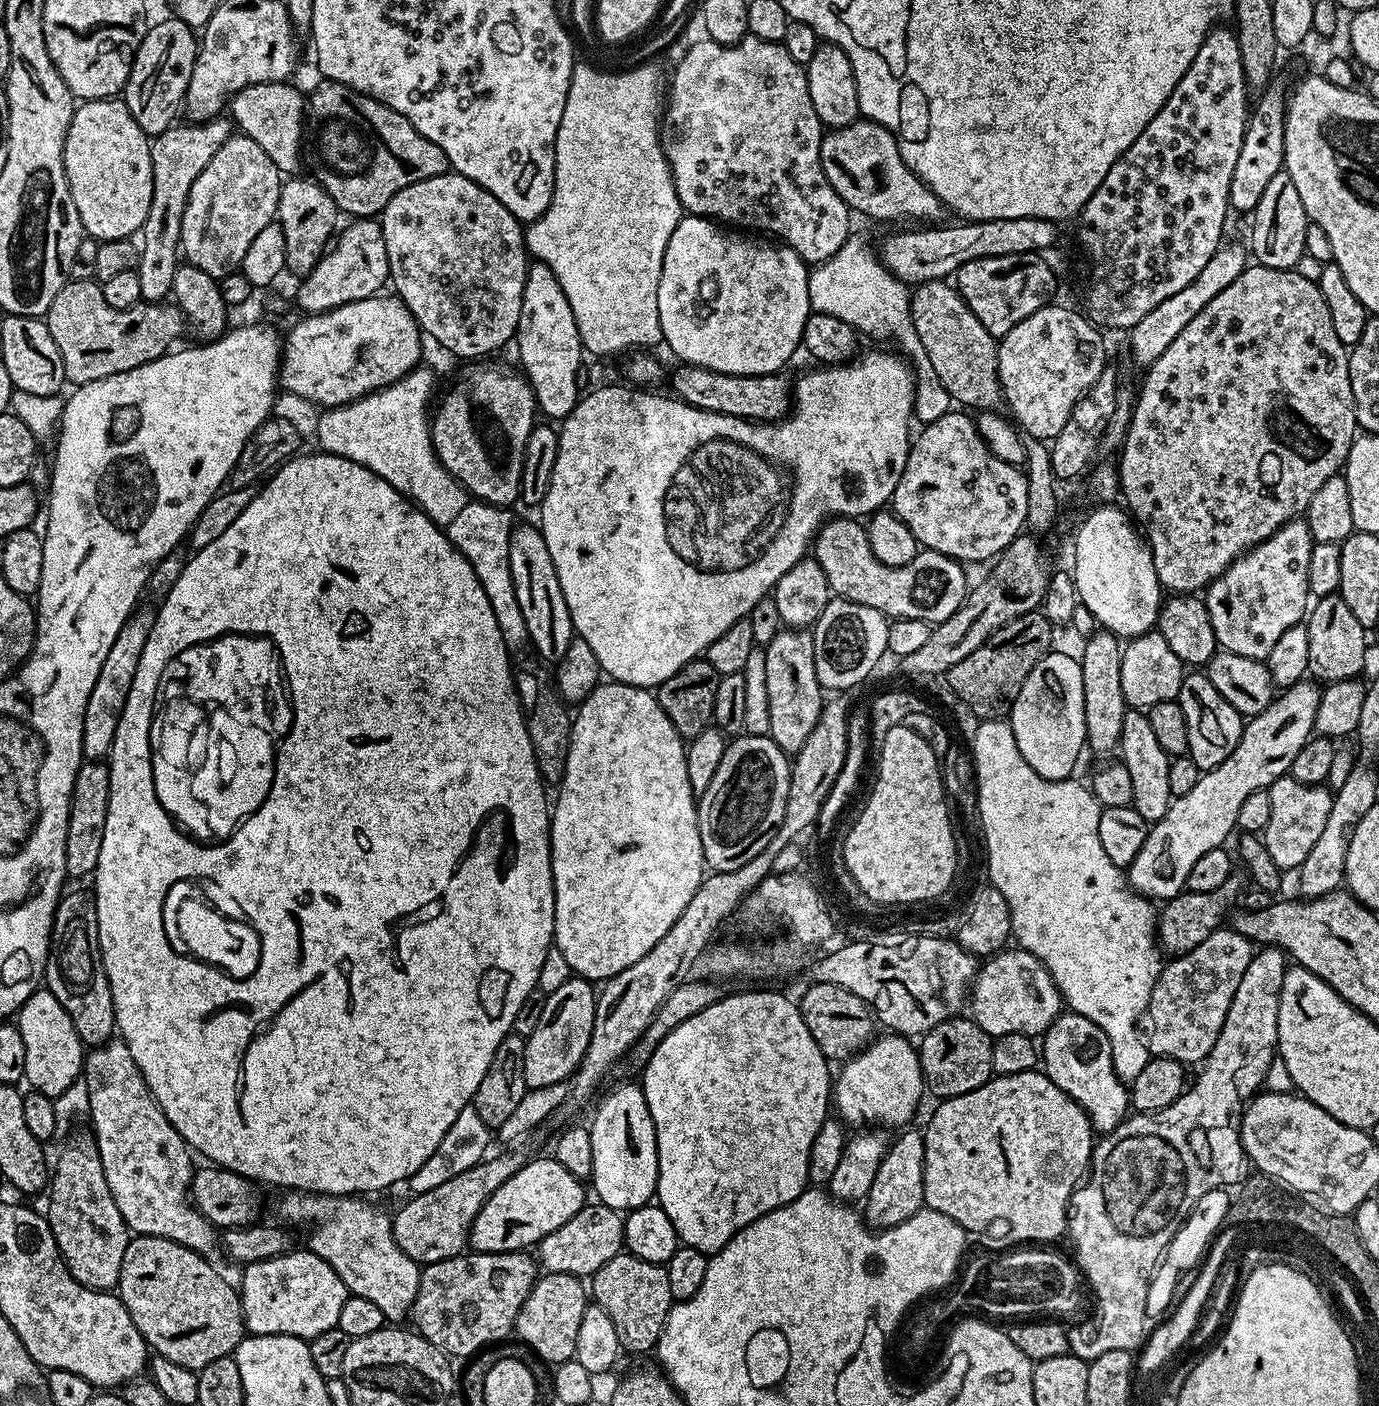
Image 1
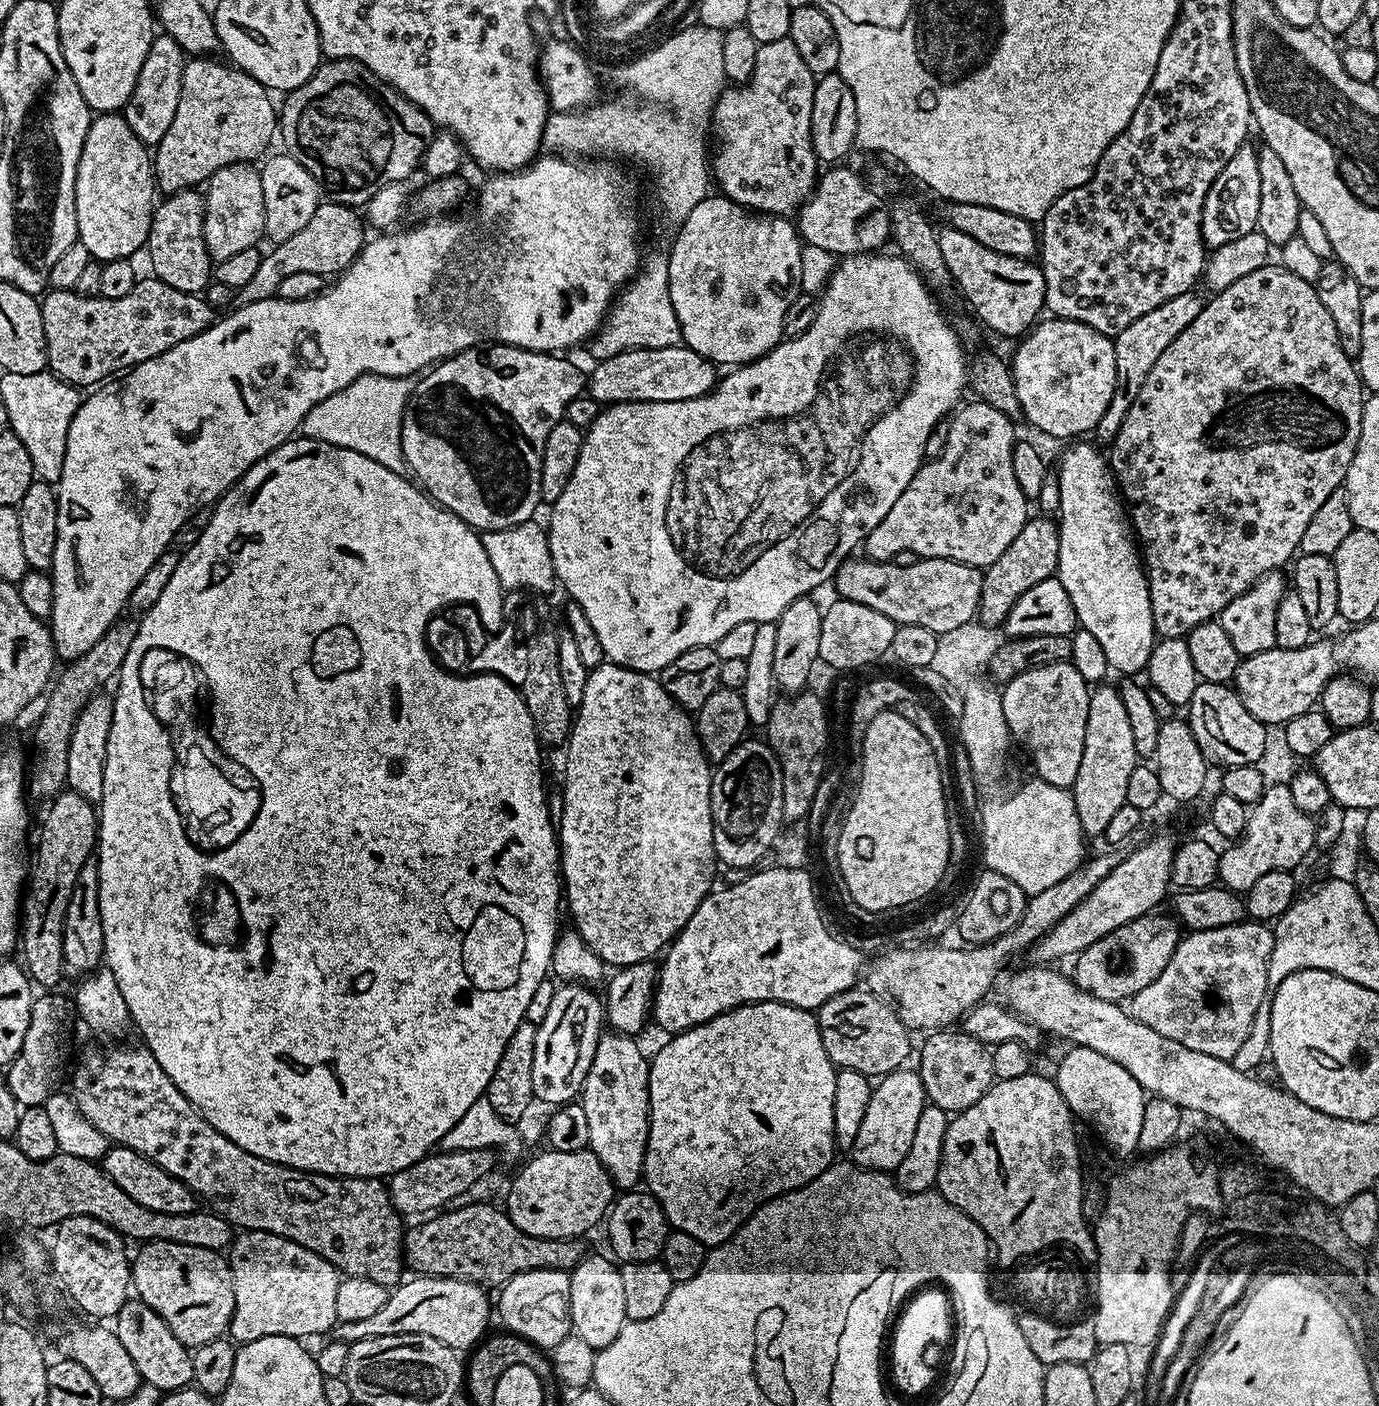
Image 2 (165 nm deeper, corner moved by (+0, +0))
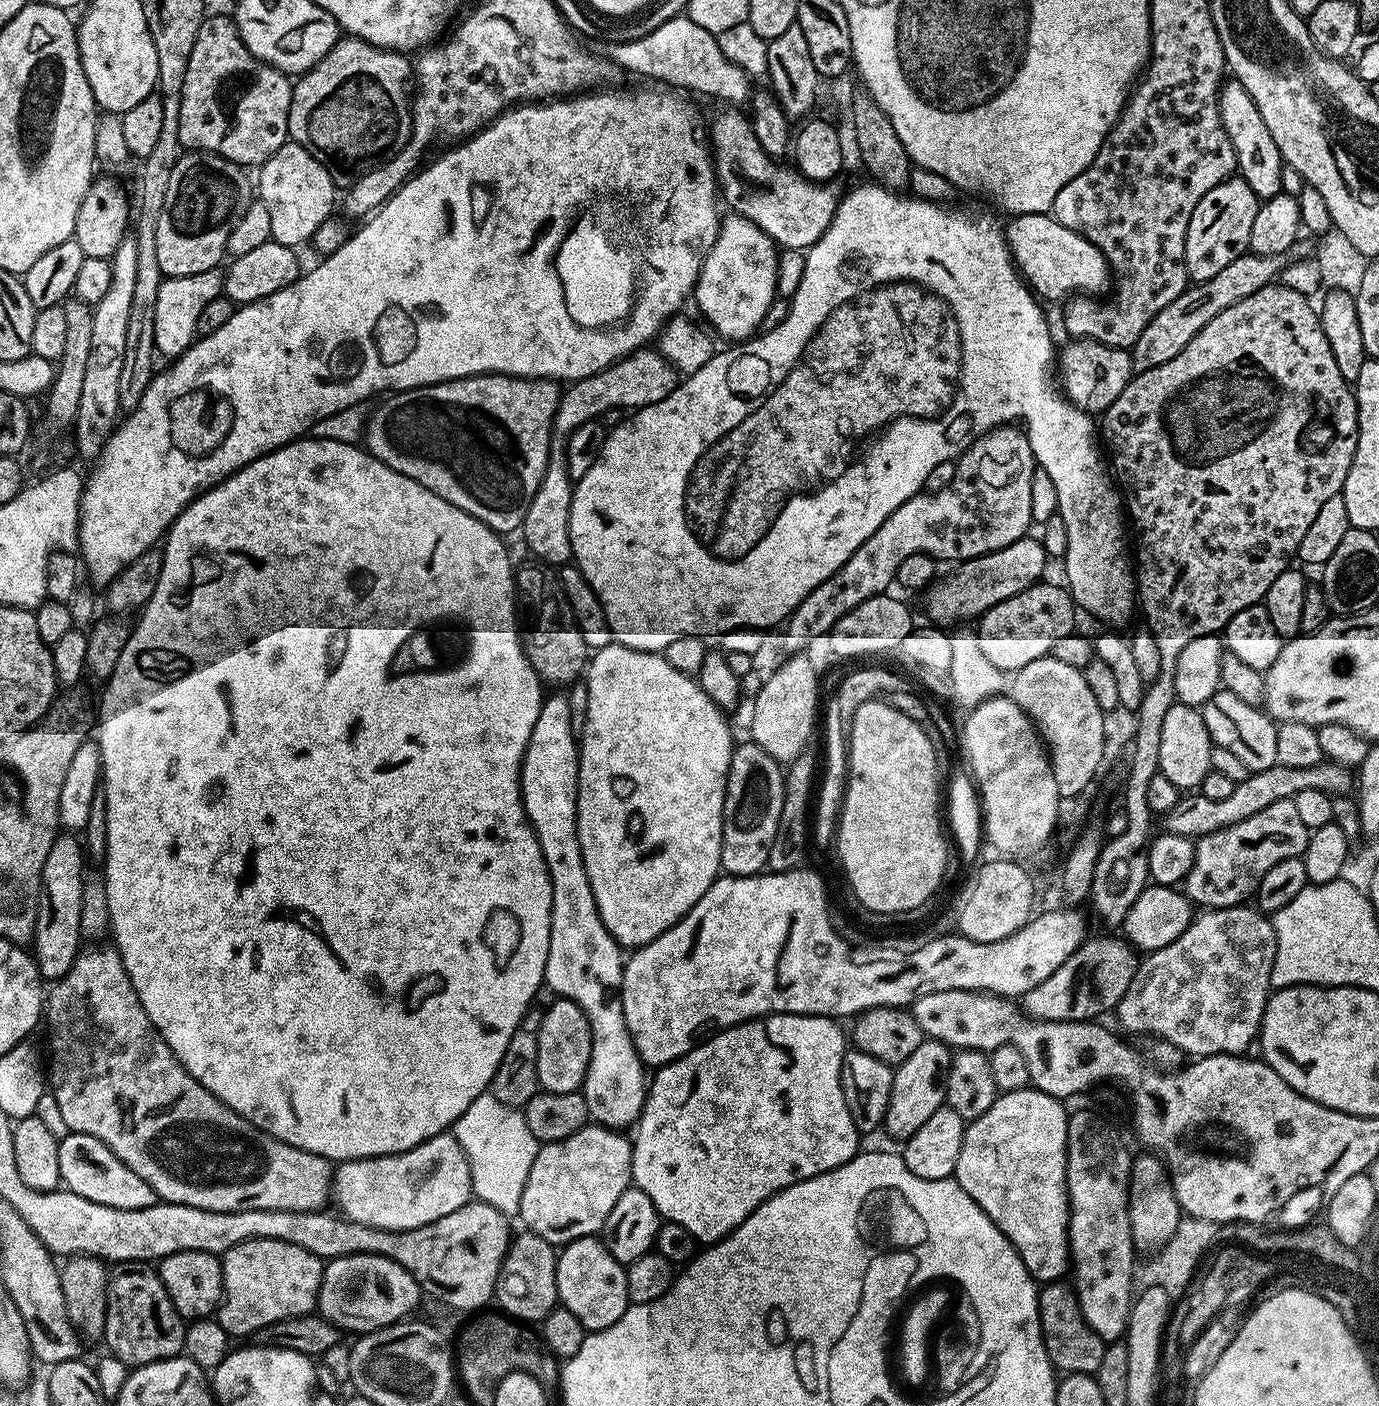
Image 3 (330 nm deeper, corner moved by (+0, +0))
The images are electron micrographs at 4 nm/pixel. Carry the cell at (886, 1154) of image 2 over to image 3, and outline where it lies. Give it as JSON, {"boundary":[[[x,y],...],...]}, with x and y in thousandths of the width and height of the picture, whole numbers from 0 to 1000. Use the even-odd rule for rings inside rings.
{"boundary":[[[672,738],[667,742],[666,747],[660,750],[660,752],[649,757],[645,784],[640,800],[640,804],[644,804],[650,812],[659,811],[663,804],[666,804],[666,801],[669,801],[669,798],[672,798],[672,795],[677,792],[677,789],[685,787],[685,766],[687,765],[690,752],[691,749],[687,743],[683,742],[682,740]]]}

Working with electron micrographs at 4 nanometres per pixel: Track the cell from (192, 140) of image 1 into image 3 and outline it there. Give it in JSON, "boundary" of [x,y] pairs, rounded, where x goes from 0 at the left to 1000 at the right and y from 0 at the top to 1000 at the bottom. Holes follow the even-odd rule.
{"boundary":[[[149,11],[146,18],[144,18],[144,27],[141,27],[141,36],[138,36],[138,44],[135,47],[135,55],[133,56],[132,67],[131,68],[129,98],[131,103],[134,106],[141,107],[143,108],[154,108],[175,118],[181,118],[180,117],[188,118],[191,117],[191,115],[196,113],[209,100],[209,79],[210,78],[210,73],[212,72],[212,60],[212,58],[207,52],[202,51],[200,48],[197,48],[195,46],[191,46],[187,41],[184,41],[184,38],[181,38],[181,36],[178,36],[178,33],[173,24],[171,16],[168,11]]]}

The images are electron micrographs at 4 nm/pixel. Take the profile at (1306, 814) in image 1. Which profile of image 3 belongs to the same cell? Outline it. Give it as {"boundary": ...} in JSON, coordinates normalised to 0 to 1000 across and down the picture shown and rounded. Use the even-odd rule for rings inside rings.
{"boundary":[[[937,568],[924,570],[924,573],[918,573],[918,576],[912,576],[912,579],[909,579],[909,582],[904,582],[895,587],[887,589],[877,595],[869,595],[867,598],[866,616],[863,616],[863,620],[860,622],[857,634],[865,644],[873,647],[895,646],[901,644],[904,641],[902,639],[904,637],[906,639],[910,635],[911,631],[914,629],[915,622],[918,622],[918,619],[921,619],[921,616],[927,616],[927,613],[930,613],[933,610],[945,610],[949,594],[950,590],[944,585]]]}

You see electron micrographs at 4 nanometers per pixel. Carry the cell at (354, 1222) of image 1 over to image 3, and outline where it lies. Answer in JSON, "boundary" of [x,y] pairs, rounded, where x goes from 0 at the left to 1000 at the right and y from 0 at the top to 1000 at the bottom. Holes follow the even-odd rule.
{"boundary":[[[61,673],[55,679],[55,683],[51,687],[49,693],[44,697],[40,698],[33,706],[33,728],[35,725],[35,743],[38,745],[38,758],[36,755],[36,777],[42,784],[42,789],[45,791],[45,796],[48,798],[50,805],[59,805],[70,808],[103,841],[112,846],[112,849],[120,856],[131,856],[141,858],[144,861],[158,861],[159,862],[173,862],[174,861],[213,861],[214,862],[231,862],[239,856],[241,844],[241,829],[236,824],[231,821],[225,821],[222,818],[216,818],[216,815],[210,815],[190,803],[185,802],[178,795],[170,792],[167,787],[164,787],[149,772],[144,771],[139,765],[129,755],[129,752],[123,747],[123,744],[116,738],[116,734],[109,727],[106,718],[103,718],[103,713],[100,713],[100,707],[96,701],[94,693],[91,693],[91,687],[87,681],[87,676],[83,673]]]}

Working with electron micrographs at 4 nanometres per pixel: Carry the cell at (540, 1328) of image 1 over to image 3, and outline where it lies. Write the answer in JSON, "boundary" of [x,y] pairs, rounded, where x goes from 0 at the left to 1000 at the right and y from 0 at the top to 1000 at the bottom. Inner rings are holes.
{"boundary":[[[380,875],[372,878],[368,891],[363,901],[358,925],[368,935],[378,940],[393,940],[405,930],[403,914],[404,888],[396,881]]]}

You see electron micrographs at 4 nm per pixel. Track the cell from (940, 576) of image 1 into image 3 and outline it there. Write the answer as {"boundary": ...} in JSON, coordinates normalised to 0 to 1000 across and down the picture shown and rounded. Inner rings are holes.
{"boundary":[[[743,383],[727,391],[700,398],[694,403],[696,404],[694,407],[689,408],[685,413],[679,412],[669,422],[670,432],[676,440],[674,442],[679,445],[688,445],[693,441],[702,441],[704,438],[710,440],[724,431],[724,428],[730,428],[730,425],[735,425],[735,422],[752,415],[759,401],[761,401],[761,396],[751,383]]]}

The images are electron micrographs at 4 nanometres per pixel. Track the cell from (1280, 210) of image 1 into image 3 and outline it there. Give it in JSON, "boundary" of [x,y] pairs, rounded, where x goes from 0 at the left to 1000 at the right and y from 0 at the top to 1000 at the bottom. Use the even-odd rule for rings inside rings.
{"boundary":[[[891,55],[885,60],[883,69],[885,86],[892,98],[892,104],[895,104],[898,125],[903,128],[914,144],[929,139],[931,131],[933,117],[924,97],[918,90],[915,81],[912,81],[912,75],[909,75],[909,70],[904,67],[904,64],[896,55]]]}

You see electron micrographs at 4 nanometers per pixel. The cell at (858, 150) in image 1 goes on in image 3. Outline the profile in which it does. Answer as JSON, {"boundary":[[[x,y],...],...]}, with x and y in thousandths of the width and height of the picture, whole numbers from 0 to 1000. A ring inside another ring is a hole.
{"boundary":[[[759,151],[734,154],[732,157],[728,168],[731,171],[734,186],[755,214],[772,215],[781,209],[795,212],[804,207],[805,191],[802,183],[795,175],[785,169],[785,166],[770,161],[770,158]]]}

